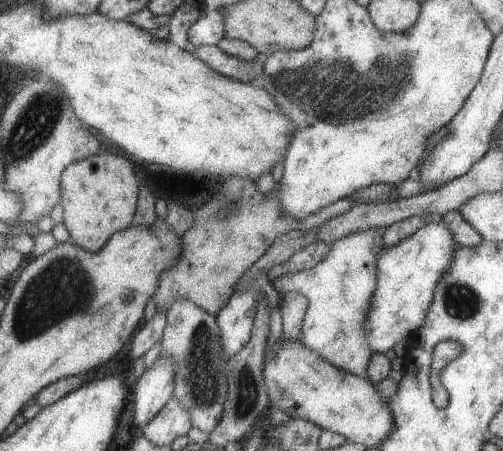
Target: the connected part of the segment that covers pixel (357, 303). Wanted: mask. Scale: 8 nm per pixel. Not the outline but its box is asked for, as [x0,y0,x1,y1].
[272,229,382,379]

